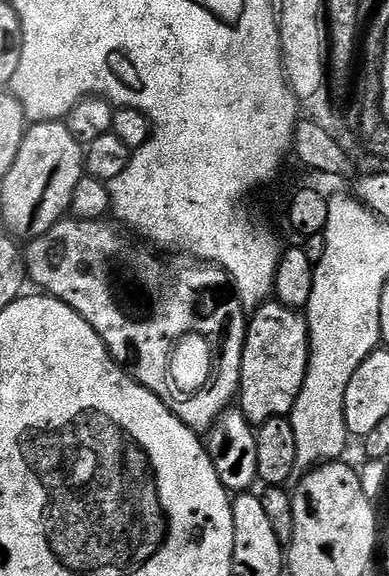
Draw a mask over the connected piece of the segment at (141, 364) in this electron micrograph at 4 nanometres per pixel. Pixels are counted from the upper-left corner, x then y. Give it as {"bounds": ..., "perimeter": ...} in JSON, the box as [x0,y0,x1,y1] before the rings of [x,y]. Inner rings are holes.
{"bounds":[23,219,249,431],"perimeter":[[[65,219],[59,221],[54,227],[50,227],[50,231],[46,231],[41,237],[31,238],[31,240],[27,242],[28,249],[26,245],[26,248],[23,250],[27,280],[31,282],[31,284],[33,281],[33,283],[40,288],[37,290],[43,291],[49,297],[56,297],[62,303],[69,305],[74,311],[78,311],[78,315],[82,315],[82,319],[86,319],[86,323],[90,323],[90,327],[94,327],[94,331],[102,339],[102,343],[106,343],[106,347],[110,351],[112,360],[118,362],[118,364],[121,365],[121,367],[123,367],[135,381],[142,383],[142,387],[154,391],[154,395],[158,395],[158,399],[162,399],[162,403],[166,403],[166,407],[170,407],[172,414],[178,419],[182,419],[182,423],[186,423],[186,427],[190,427],[197,431],[206,431],[212,424],[214,424],[214,422],[216,422],[218,415],[222,415],[225,410],[237,400],[240,392],[242,355],[244,354],[244,344],[246,343],[249,323],[249,318],[246,316],[246,310],[244,306],[240,304],[228,277],[218,266],[209,265],[207,263],[188,263],[192,265],[186,266],[185,269],[178,270],[177,273],[171,273],[170,270],[164,269],[163,263],[160,262],[158,258],[152,257],[153,250],[149,248],[147,244],[133,239],[127,232],[117,228],[115,224],[112,224],[113,226],[108,224],[109,222],[107,220],[78,221],[75,219]],[[187,333],[197,333],[198,335],[205,337],[208,341],[208,349],[212,352],[212,361],[214,364],[211,366],[208,381],[201,389],[199,389],[199,391],[197,391],[197,393],[181,395],[175,391],[170,391],[169,382],[166,380],[166,358],[171,354],[172,346],[175,345],[180,338],[186,336]]]}

